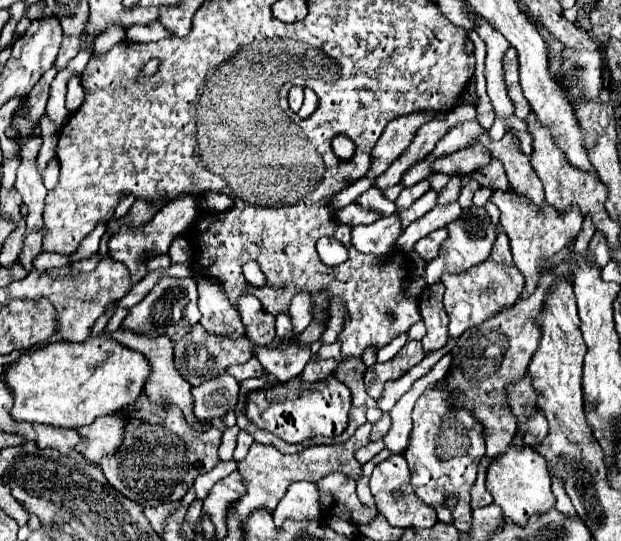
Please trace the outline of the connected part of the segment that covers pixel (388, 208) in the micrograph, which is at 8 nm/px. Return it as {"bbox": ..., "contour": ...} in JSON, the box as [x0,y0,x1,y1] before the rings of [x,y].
{"bbox":[356,187,396,217],"contour":[[[375,187],[364,192],[357,198],[356,202],[364,209],[373,209],[380,212],[383,217],[388,217],[396,211],[395,203],[387,200],[382,192]]]}

